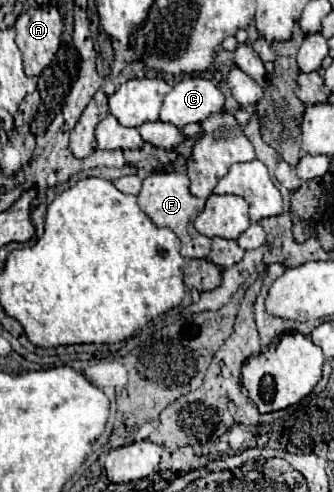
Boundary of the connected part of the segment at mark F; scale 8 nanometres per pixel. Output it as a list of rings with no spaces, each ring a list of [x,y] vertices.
[[[154,172],[142,180],[138,204],[156,226],[166,226],[172,232],[176,232],[176,236],[180,236],[180,240],[182,240],[180,254],[184,258],[206,258],[210,252],[210,238],[198,234],[194,224],[192,224],[192,220],[202,212],[204,200],[190,194],[188,186],[190,186],[190,180],[188,180],[186,172],[182,172],[182,174],[178,174],[178,172]]]

